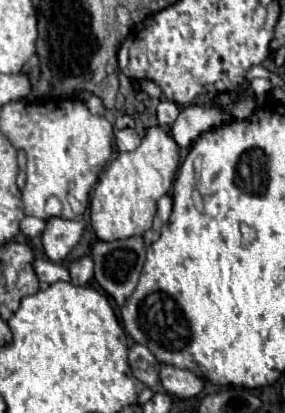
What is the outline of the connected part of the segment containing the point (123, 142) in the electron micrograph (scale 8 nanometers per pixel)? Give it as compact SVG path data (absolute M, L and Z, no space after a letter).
M121 129L115 133L115 143L117 143L119 151L135 151L137 145L141 143L141 139L137 137L135 129Z

